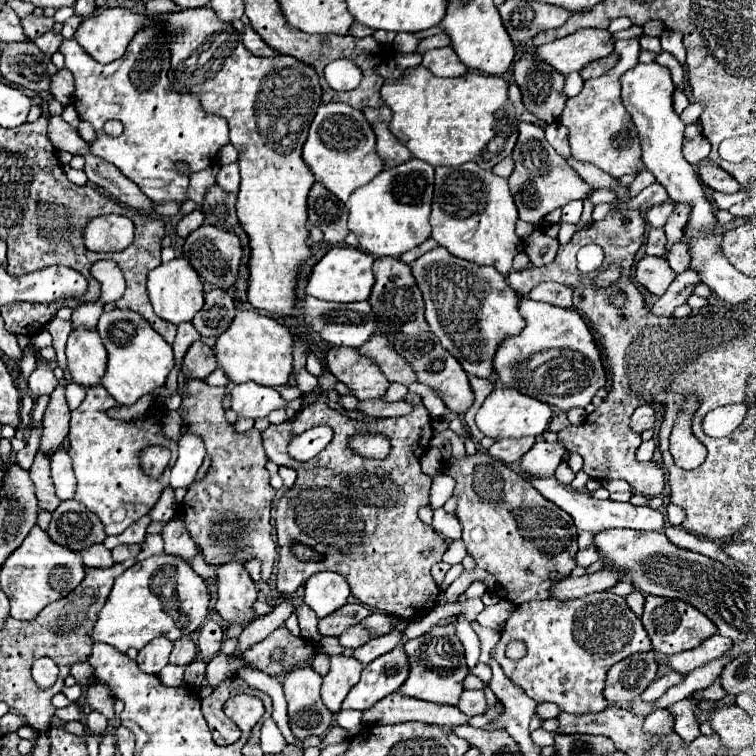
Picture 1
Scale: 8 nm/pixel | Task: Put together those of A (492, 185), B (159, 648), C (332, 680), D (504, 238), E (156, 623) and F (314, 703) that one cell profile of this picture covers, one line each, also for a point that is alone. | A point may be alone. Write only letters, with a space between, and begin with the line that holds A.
A D
B
C
E
F

